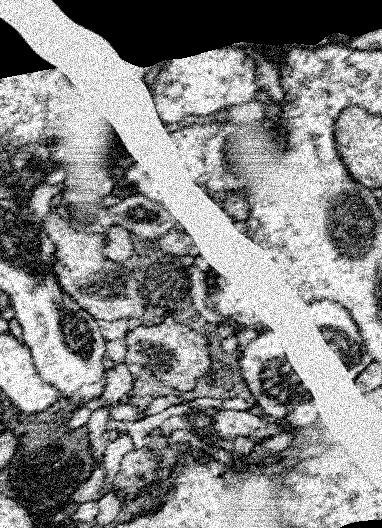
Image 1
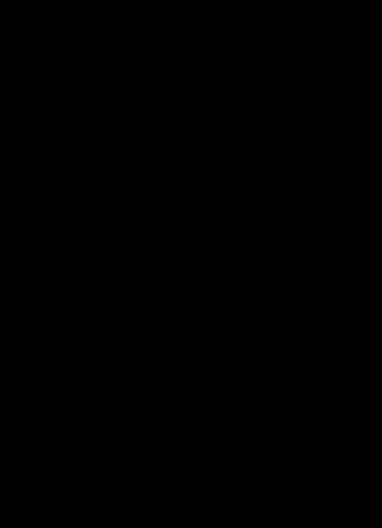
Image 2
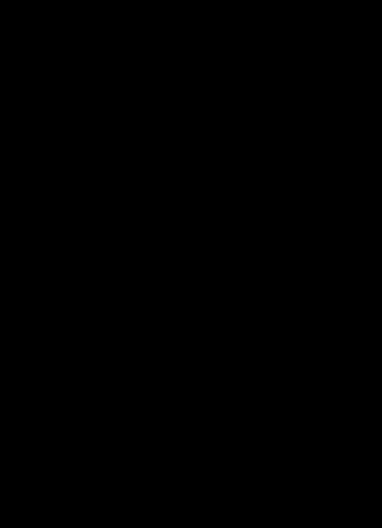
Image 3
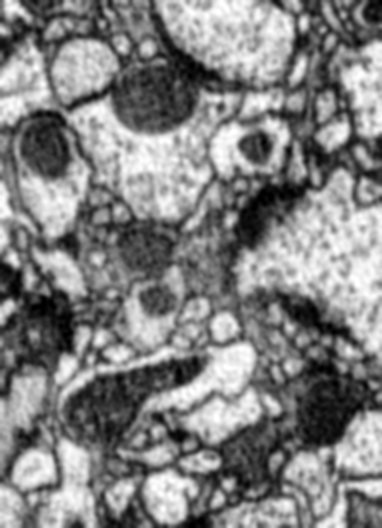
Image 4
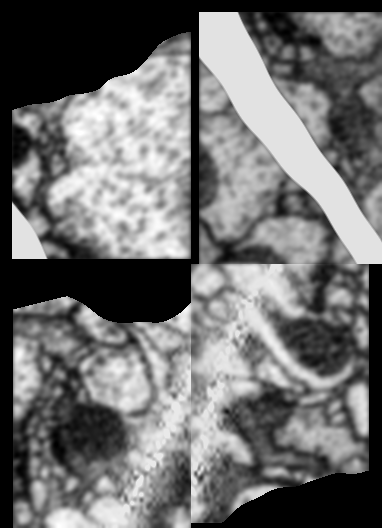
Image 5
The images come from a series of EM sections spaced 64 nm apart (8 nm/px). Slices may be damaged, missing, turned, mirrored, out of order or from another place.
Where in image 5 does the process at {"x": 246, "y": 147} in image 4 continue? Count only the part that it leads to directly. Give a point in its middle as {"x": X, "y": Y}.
{"x": 211, "y": 92}

